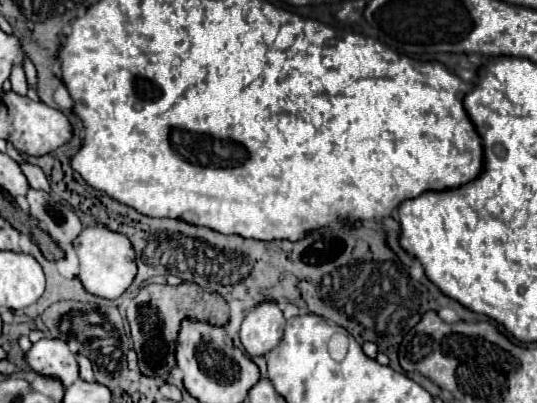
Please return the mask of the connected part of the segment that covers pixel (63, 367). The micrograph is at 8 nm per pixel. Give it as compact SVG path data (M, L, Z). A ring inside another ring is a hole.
M42 338L40 342L32 344L32 348L24 354L24 360L36 374L56 378L62 382L62 386L70 386L74 380L78 380L76 356L70 352L64 340Z

